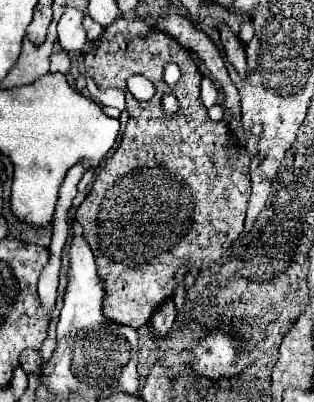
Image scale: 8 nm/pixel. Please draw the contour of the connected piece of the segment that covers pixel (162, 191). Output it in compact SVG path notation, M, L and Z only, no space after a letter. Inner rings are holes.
M155 29L147 39L129 33L117 33L109 39L103 39L95 49L85 55L85 69L99 87L115 85L125 93L129 123L123 133L121 145L111 157L107 157L107 163L95 177L89 195L75 211L75 219L83 227L83 237L91 245L91 251L97 261L97 273L105 283L103 315L117 325L129 325L133 329L139 329L141 325L149 323L151 313L157 309L157 305L173 295L175 273L179 265L185 263L187 267L199 271L199 267L203 269L211 263L217 263L227 251L227 247L243 231L245 209L249 201L251 157L245 147L229 143L233 139L225 121L209 119L207 107L201 103L199 97L201 73L197 63L191 59L187 49L183 49L175 39L167 37L165 33ZM169 63L177 63L181 69L181 79L173 87L167 87L163 81L163 71ZM131 75L143 75L155 85L157 93L151 101L137 101L127 91L127 79ZM165 93L173 93L177 97L177 113L167 113L163 109L161 97Z

